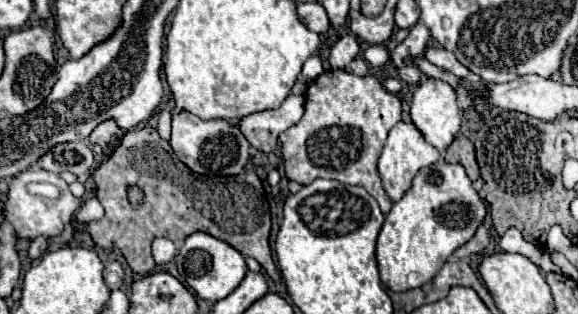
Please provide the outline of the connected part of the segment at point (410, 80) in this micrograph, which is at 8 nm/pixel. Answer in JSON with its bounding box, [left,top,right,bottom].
[398,66,422,86]

